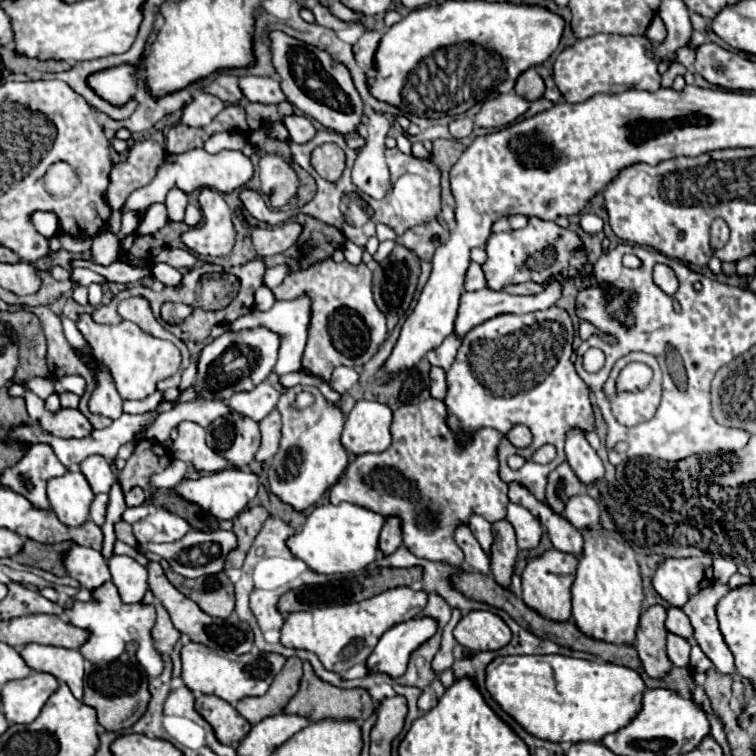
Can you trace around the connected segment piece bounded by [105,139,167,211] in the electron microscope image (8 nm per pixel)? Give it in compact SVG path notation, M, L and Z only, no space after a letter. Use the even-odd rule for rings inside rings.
M151 139L137 141L129 149L127 161L115 163L111 167L109 187L105 191L107 205L119 211L135 189L147 185L155 177L159 165L165 161L165 155L165 147L159 147L159 143Z

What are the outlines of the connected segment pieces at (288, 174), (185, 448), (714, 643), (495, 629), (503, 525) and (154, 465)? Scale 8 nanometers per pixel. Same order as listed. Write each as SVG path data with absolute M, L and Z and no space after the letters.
M263 155L259 163L259 173L261 189L269 195L273 207L283 207L299 187L295 171L277 155Z
M191 421L179 423L179 437L175 439L171 453L175 459L181 459L185 463L191 463L197 471L209 473L209 471L223 471L229 461L221 457L219 453L213 453L213 449L207 447L203 439L203 427Z
M713 583L709 587L701 589L701 593L693 595L685 603L683 611L691 619L693 639L703 649L703 653L711 659L711 663L717 667L717 671L735 673L733 653L729 651L729 647L725 645L725 641L721 637L721 631L717 625L717 615L715 615L719 599L727 593L729 593L729 585Z
M471 611L455 627L455 639L469 651L497 651L511 641L511 629L491 611Z
M509 521L493 523L493 545L491 545L491 573L495 581L503 587L509 587L513 565L517 559L519 547L515 541L515 531Z
M137 441L133 455L127 459L125 469L119 473L119 483L123 491L129 491L133 487L143 487L145 491L149 489L149 477L153 473L161 473L169 467L171 457L169 451L151 441Z

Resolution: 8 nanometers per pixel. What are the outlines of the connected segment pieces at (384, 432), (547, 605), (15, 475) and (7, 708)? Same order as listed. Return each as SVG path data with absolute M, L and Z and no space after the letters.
M357 401L347 415L341 443L355 455L385 451L391 445L393 411L379 401Z
M549 549L543 555L531 559L521 573L523 601L547 619L569 621L571 619L571 583L575 579L575 569L577 569L577 557L569 553L561 553L557 549Z
M37 443L27 449L25 457L17 465L1 473L1 483L11 491L27 497L35 507L47 509L49 499L45 493L45 483L47 479L63 475L65 471L67 467L57 461L53 449L49 449L49 445Z
M31 671L25 679L9 681L1 689L3 713L11 723L35 721L45 701L57 691L59 681L51 673Z

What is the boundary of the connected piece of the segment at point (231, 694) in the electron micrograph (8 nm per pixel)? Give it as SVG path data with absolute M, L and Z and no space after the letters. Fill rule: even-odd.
M193 641L181 649L181 659L183 659L181 677L191 691L217 695L217 697L229 701L231 705L235 705L243 697L265 695L269 685L273 683L273 679L277 677L277 673L283 669L283 665L287 661L283 655L261 653L259 649L253 649L251 653L241 655L237 659L227 659L227 657L213 653L207 645L193 643Z

